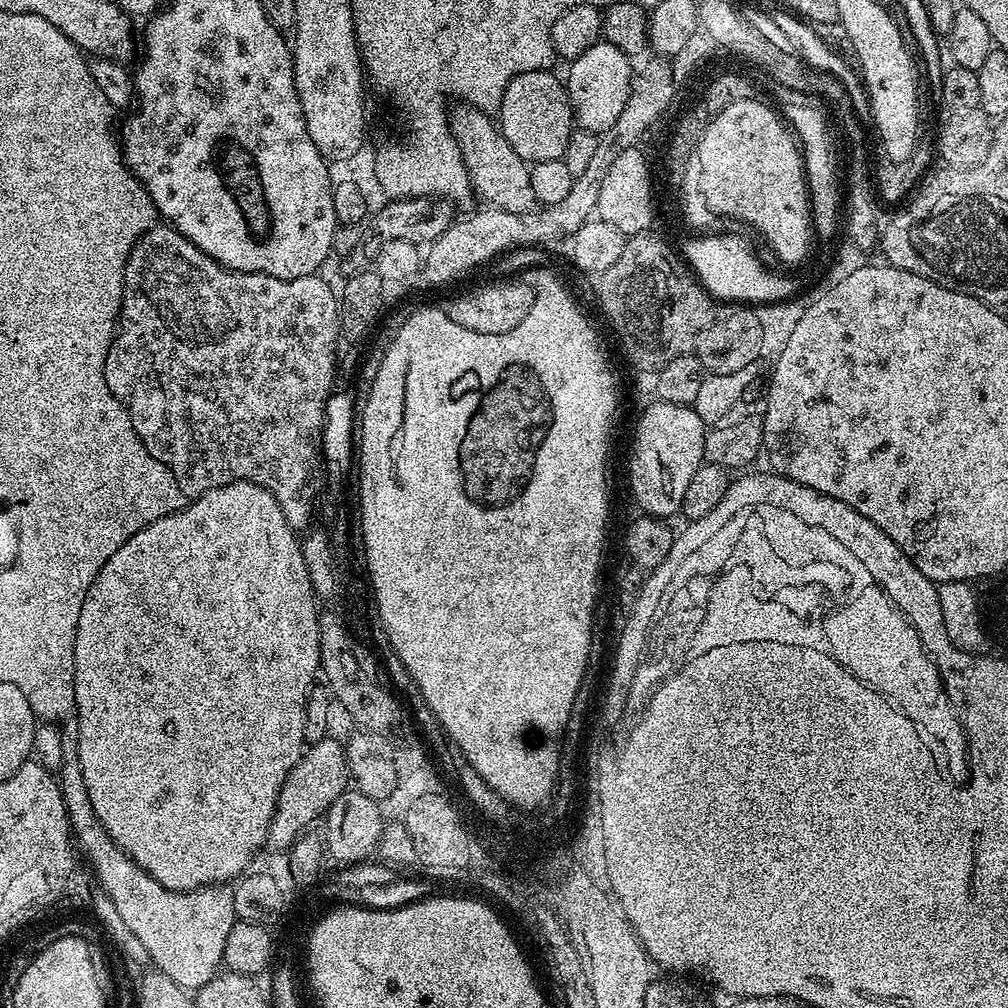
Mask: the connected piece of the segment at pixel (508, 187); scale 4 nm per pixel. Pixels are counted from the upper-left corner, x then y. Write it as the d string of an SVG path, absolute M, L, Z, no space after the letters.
M456 106L450 112L450 131L464 159L473 189L485 201L485 205L506 210L506 214L530 214L537 211L534 190L530 186L529 165L506 142L497 121L487 112L471 106Z

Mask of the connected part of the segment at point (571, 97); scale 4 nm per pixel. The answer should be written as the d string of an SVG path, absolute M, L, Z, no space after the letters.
M597 42L589 46L584 53L571 61L567 66L566 87L568 100L572 103L572 114L577 129L585 132L601 133L610 130L626 107L626 98L634 75L633 61L618 46Z

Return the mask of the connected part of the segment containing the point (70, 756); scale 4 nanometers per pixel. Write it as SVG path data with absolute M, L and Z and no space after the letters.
M65 751L58 779L72 835L81 844L87 867L96 875L99 891L114 902L118 914L122 914L122 922L126 922L134 938L146 946L146 954L155 971L166 974L178 982L178 986L189 990L206 986L223 965L226 938L237 922L233 889L209 886L195 888L193 892L175 892L162 886L162 882L139 868L110 838L110 834L106 834L102 822L98 822L94 806L90 806L90 794L86 794L86 782L82 782L82 770L75 751Z

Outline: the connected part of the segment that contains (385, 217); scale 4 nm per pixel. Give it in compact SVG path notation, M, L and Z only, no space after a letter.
M417 196L414 200L389 199L387 203L388 208L371 217L370 223L363 229L361 238L358 239L358 246L354 247L348 256L343 257L345 273L369 271L375 265L378 254L382 254L382 246L386 246L386 242L405 240L411 244L428 246L454 223L454 215L452 216L454 205L451 200Z

